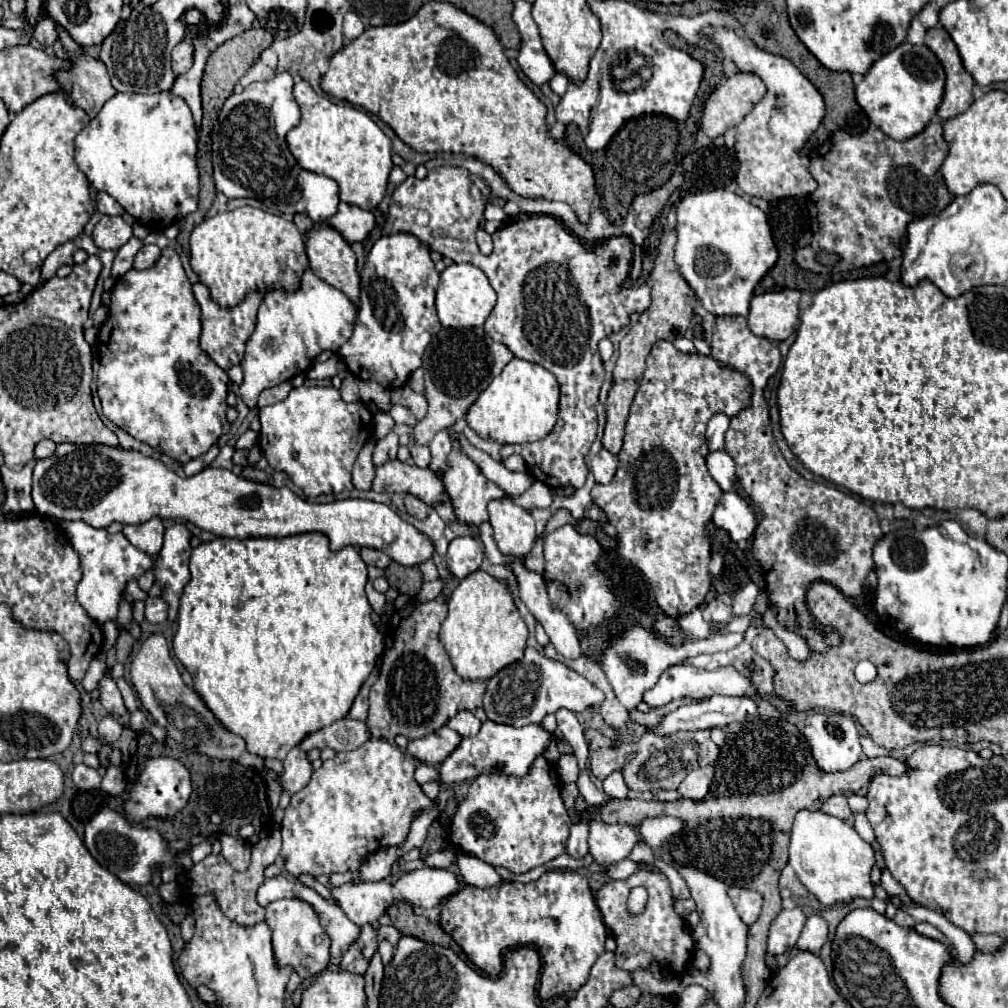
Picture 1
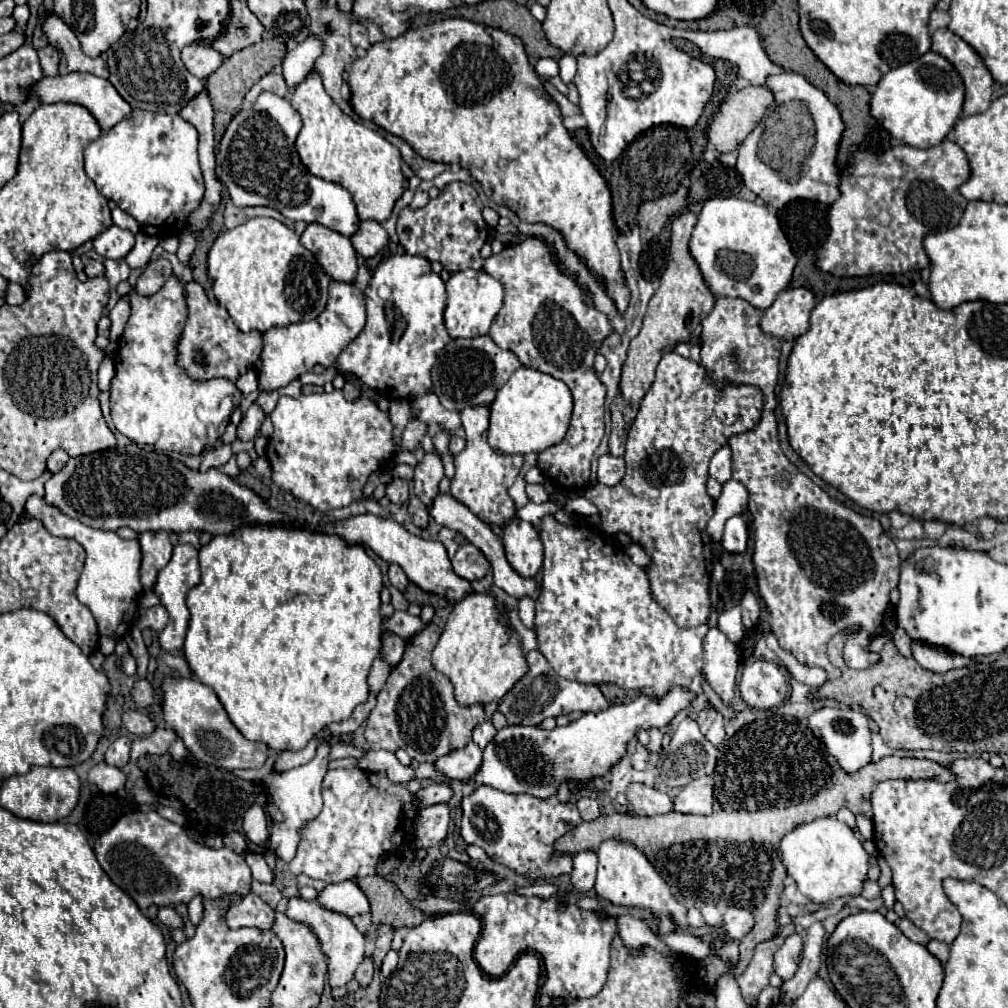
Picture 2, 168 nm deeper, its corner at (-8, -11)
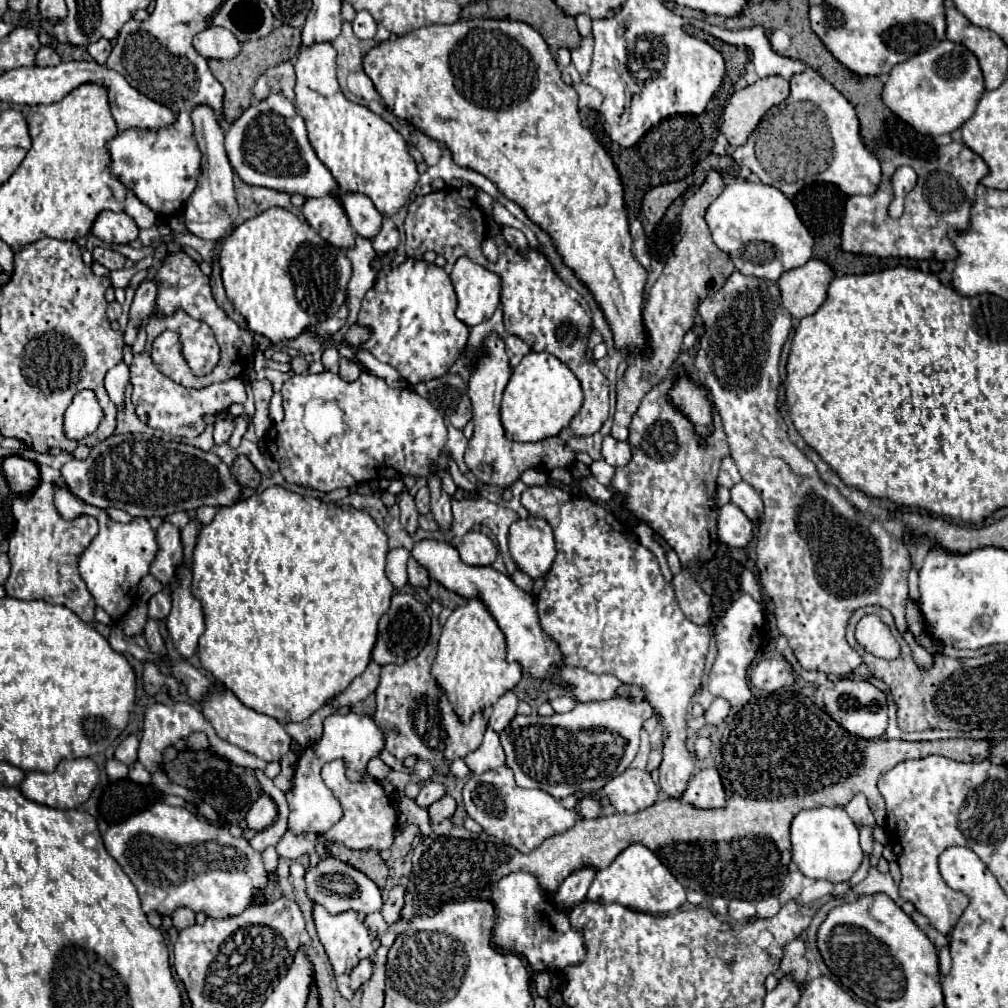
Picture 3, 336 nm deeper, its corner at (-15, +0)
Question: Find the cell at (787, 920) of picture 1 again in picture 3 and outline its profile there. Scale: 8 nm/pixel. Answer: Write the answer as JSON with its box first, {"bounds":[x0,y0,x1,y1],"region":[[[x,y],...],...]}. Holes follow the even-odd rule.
{"bounds":[780,938,808,982],"region":[[[796,938],[784,946],[784,958],[780,964],[782,972],[786,976],[792,976],[798,982],[806,982],[806,970],[808,970],[808,960],[806,960],[806,944],[804,940]]]}

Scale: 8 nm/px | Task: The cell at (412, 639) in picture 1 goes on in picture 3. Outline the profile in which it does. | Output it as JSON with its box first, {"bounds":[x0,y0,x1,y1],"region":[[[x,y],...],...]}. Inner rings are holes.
{"bounds":[374,638,486,772],"region":[[[430,638],[416,658],[400,666],[382,666],[380,684],[376,688],[374,722],[382,728],[386,750],[390,754],[394,754],[400,760],[404,760],[408,754],[414,754],[416,758],[428,760],[436,770],[446,772],[446,762],[454,758],[464,758],[468,752],[480,746],[486,730],[486,718],[482,712],[476,712],[470,722],[460,722],[460,716],[452,710],[446,692],[430,674],[434,658],[436,646]]]}

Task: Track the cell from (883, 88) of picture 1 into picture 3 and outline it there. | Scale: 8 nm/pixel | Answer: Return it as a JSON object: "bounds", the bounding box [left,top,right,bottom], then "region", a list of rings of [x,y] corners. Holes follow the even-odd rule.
{"bounds":[884,40,984,134],"region":[[[942,40],[936,48],[926,50],[892,68],[884,84],[884,104],[920,134],[950,134],[960,128],[976,110],[984,92],[984,80],[976,56],[962,44]]]}

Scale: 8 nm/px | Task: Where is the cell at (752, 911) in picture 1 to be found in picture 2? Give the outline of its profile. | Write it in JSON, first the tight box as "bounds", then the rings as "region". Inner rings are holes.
{"bounds":[723,907,753,939],"region":[[[729,907],[723,915],[723,929],[733,937],[733,939],[743,939],[751,929],[753,929],[753,915],[747,909],[741,907]]]}

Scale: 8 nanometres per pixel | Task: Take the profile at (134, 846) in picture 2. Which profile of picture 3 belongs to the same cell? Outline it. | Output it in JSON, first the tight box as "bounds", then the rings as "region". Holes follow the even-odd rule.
{"bounds":[104,802,268,918],"region":[[[164,802],[138,812],[122,824],[110,826],[104,834],[104,846],[136,886],[146,914],[152,910],[172,914],[178,906],[188,906],[194,912],[204,910],[204,914],[212,918],[228,918],[244,912],[252,904],[252,896],[268,886],[268,872],[262,866],[262,856],[252,850],[246,838],[234,838],[228,828],[214,828],[206,820],[194,816],[188,808],[168,806]]]}

